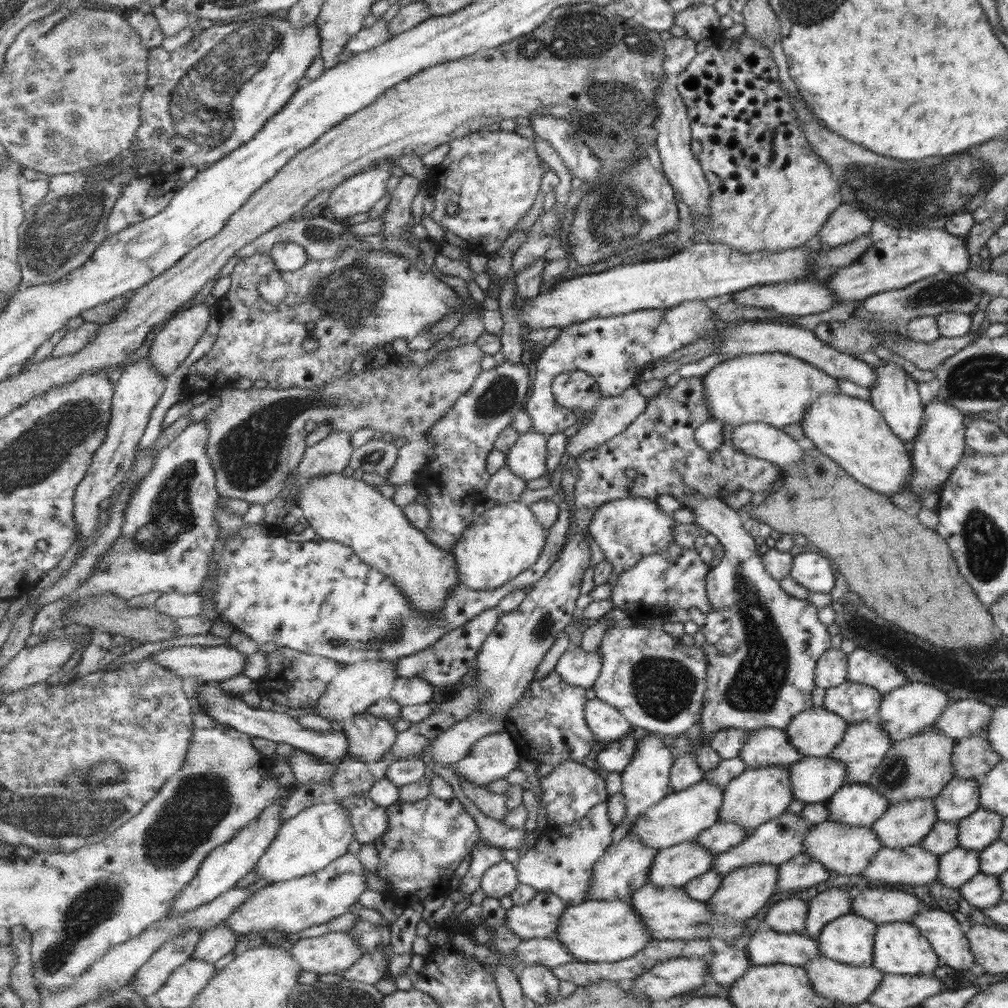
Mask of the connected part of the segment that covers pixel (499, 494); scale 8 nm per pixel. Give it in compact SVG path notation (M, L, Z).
M505 464L499 472L492 474L485 497L496 501L497 504L509 505L511 502L521 501L521 494L527 489L527 479L517 475L509 465Z

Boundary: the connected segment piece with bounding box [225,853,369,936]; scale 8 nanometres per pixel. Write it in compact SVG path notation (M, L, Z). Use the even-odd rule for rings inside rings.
M347 853L319 872L269 884L253 892L253 896L225 921L241 934L275 929L296 936L311 926L331 922L333 918L347 914L365 890L369 890L367 868L357 854Z

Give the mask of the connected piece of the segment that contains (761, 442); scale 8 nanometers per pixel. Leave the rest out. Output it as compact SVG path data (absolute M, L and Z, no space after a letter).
M747 422L734 426L731 443L735 449L766 460L781 471L788 470L803 455L803 443L764 422Z

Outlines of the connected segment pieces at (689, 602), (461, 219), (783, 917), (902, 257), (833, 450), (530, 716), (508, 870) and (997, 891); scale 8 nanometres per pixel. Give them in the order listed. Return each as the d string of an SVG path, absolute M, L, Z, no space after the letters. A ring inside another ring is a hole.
M675 544L670 550L660 554L646 557L639 562L632 570L629 570L618 576L618 582L613 585L611 597L615 606L621 608L629 615L632 620L655 620L658 617L666 616L677 608L689 610L697 607L700 611L708 611L709 603L706 597L706 574L710 567L699 558L699 552Z
M483 130L469 135L451 143L451 150L444 161L431 171L428 189L433 195L435 205L430 217L445 230L453 232L469 244L477 244L479 248L482 248L481 256L485 254L491 256L515 232L521 218L533 208L537 194L541 192L541 180L545 170L541 166L541 158L535 152L535 142L523 138L516 132ZM450 202L459 205L457 214L447 214L445 207Z
M785 898L771 905L764 922L771 931L780 933L803 933L807 918L807 901L799 898Z
M943 227L921 230L890 228L886 238L872 242L852 264L838 267L826 284L837 297L837 302L846 303L861 301L878 292L901 289L937 273L963 273L968 270L967 266L969 253L965 247L965 235L951 235Z
M843 393L821 394L809 404L809 408L803 414L803 418L799 420L799 424L805 436L804 444L812 445L812 447L827 455L856 482L863 484L870 490L889 498L893 494L903 491L904 487L910 482L909 478L911 478L911 472L913 472L913 465L911 465L911 457L905 450L904 441L891 432L891 429L881 418L879 411L875 410L875 407L866 400L847 396Z
M555 671L550 672L546 677L535 678L525 697L505 713L505 731L519 745L522 758L537 767L549 764L555 768L567 760L584 765L597 742L586 719L587 701L586 689L565 682Z
M505 859L485 872L481 886L487 897L499 899L510 895L520 883L519 869Z
M981 872L971 876L957 888L961 898L978 909L995 906L1001 900L1001 887L997 875L987 875Z

